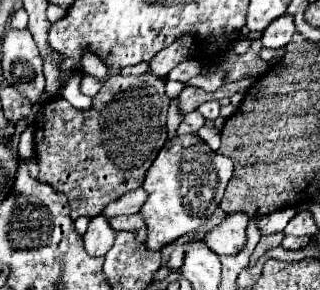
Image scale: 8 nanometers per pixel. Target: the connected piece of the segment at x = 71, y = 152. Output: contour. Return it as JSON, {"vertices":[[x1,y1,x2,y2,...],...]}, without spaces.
{"vertices":[[149,73,139,77,109,77,107,91,99,91,89,109,81,111,61,97,51,97,41,105,41,111,43,115,31,123,35,131,35,157,39,161,37,179,49,183,53,189,63,191,69,197,73,219,81,215,97,217,105,205,119,199,123,193,141,187,149,165,165,145,167,103,165,95,161,95,161,79]]}

